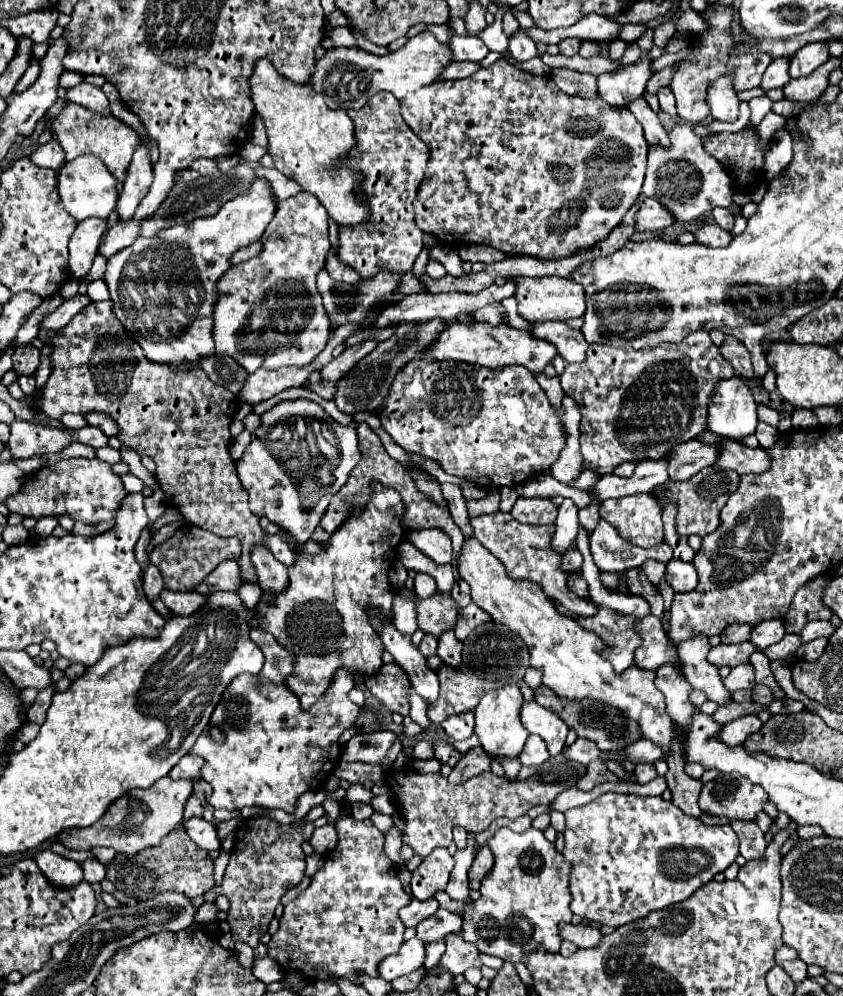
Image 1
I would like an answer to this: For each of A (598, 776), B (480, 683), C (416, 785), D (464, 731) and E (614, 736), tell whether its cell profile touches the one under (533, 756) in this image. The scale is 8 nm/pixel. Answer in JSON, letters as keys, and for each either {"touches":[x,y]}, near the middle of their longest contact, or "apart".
{"A":"apart","B":"apart","C":{"touches":[542,763]},"D":"apart","E":"apart"}

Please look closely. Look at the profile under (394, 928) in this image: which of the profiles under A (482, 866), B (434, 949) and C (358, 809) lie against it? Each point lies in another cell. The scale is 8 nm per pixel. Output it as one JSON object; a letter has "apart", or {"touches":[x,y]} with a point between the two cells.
{"A":"apart","B":"apart","C":{"touches":[358,818]}}

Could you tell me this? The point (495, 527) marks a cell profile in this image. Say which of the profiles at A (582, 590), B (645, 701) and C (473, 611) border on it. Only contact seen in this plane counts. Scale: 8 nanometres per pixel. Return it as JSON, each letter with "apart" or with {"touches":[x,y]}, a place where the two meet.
{"A":{"touches":[574,593]},"B":{"touches":[507,573]},"C":"apart"}

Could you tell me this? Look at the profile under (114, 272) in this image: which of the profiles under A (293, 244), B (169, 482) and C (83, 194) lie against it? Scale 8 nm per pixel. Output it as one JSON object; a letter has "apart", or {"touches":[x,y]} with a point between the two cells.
{"A":{"touches":[213,309]},"B":{"touches":[142,348]},"C":"apart"}

